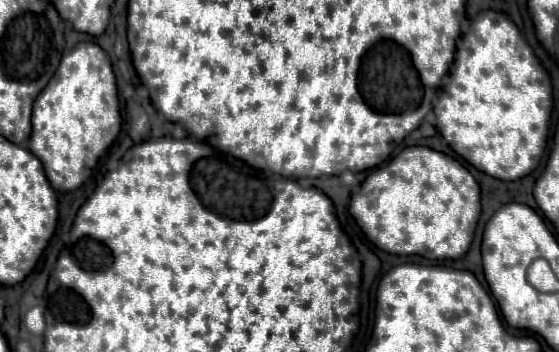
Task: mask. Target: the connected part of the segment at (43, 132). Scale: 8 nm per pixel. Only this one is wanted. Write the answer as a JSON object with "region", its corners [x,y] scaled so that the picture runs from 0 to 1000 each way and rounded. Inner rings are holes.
{"region":[[[143,122],[111,173],[97,224],[72,259],[57,315],[57,389],[50,423],[75,457],[97,543],[140,537],[172,474],[186,429],[215,378],[211,264],[200,185],[168,122]]]}

